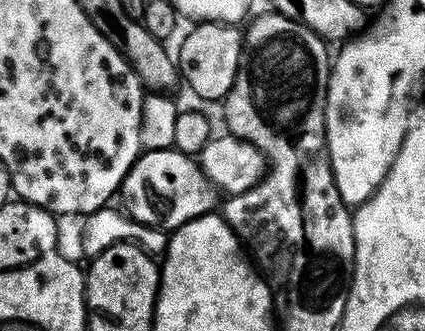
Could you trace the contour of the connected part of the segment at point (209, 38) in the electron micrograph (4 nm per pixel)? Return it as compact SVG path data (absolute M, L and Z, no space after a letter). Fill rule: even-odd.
M196 24L177 52L181 77L191 84L191 89L203 101L219 101L231 96L235 81L245 65L245 37L234 25Z

